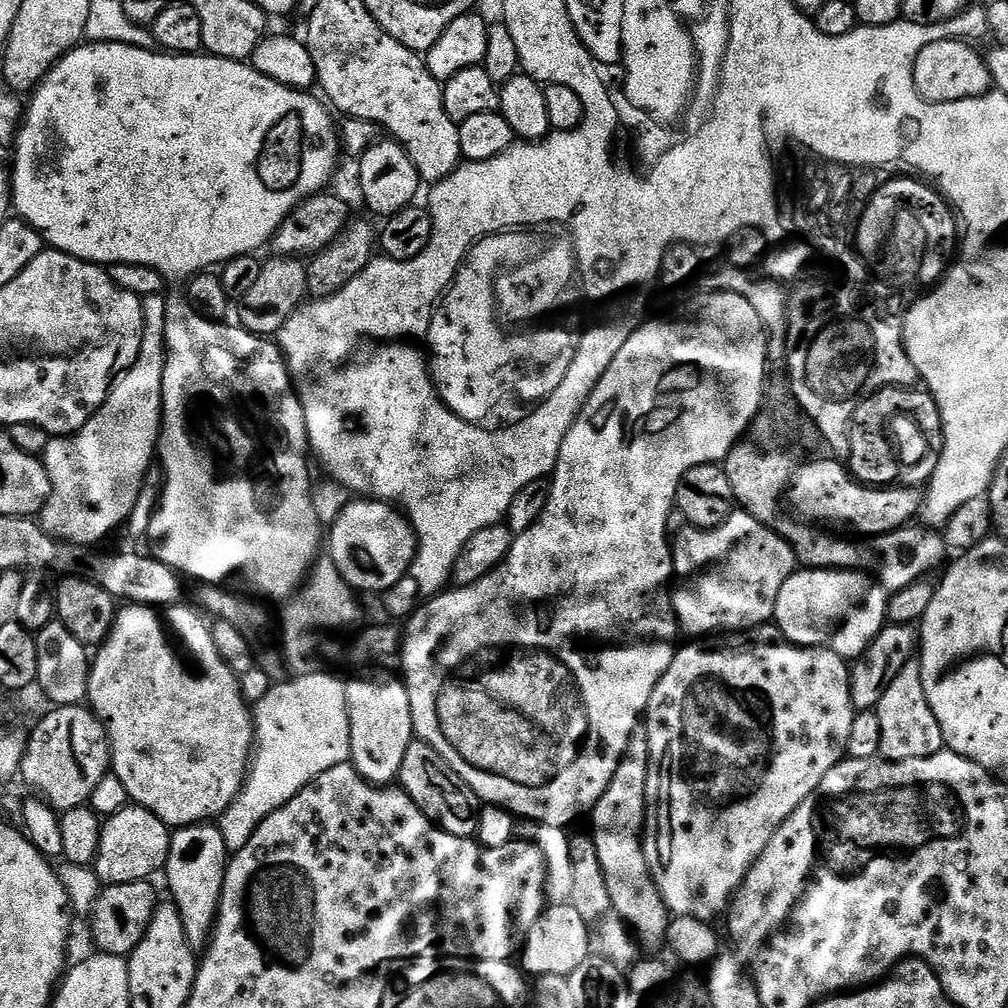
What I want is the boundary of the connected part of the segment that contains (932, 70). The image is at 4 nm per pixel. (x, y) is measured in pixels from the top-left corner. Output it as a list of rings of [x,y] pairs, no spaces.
[[[960,38],[935,40],[924,46],[914,62],[914,86],[916,92],[931,104],[958,102],[975,96],[985,96],[993,87],[992,75],[987,61],[974,49],[971,43]]]

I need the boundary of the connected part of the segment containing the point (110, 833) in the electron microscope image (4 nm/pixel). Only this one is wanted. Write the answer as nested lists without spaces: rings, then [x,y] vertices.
[[[129,806],[107,817],[100,829],[98,854],[94,871],[101,885],[125,884],[139,880],[151,881],[156,871],[168,863],[172,832],[148,808]]]

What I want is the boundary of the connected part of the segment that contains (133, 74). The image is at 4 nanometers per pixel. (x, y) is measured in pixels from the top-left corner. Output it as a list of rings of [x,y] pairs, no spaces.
[[[81,43],[67,52],[31,93],[32,105],[27,105],[26,115],[15,138],[16,161],[11,161],[10,164],[12,203],[15,211],[19,219],[40,232],[49,249],[65,252],[79,260],[89,260],[90,263],[101,266],[150,266],[161,272],[169,281],[184,282],[211,269],[211,264],[223,266],[235,256],[259,253],[259,248],[271,241],[278,226],[282,226],[282,222],[298,207],[301,200],[325,191],[342,156],[338,128],[334,120],[332,124],[333,113],[308,95],[312,94],[298,88],[288,88],[268,76],[263,76],[248,62],[227,60],[211,54],[161,54],[159,51],[148,51],[134,45]]]

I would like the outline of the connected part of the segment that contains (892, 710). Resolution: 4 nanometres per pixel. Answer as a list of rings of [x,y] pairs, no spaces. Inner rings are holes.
[[[919,659],[911,660],[895,679],[889,681],[879,706],[874,710],[882,722],[880,756],[883,759],[893,762],[917,760],[930,758],[934,754],[945,751],[942,726],[938,726],[938,718],[934,718],[934,710],[930,710],[930,702],[926,702],[926,690],[922,686]]]

